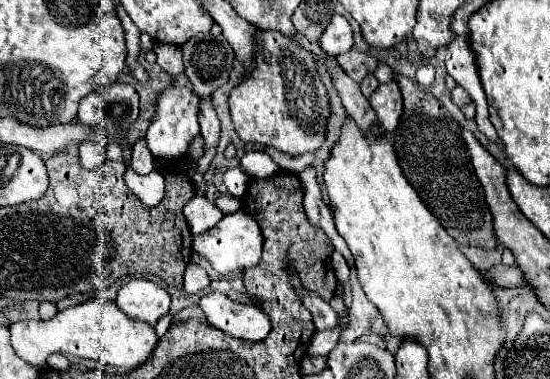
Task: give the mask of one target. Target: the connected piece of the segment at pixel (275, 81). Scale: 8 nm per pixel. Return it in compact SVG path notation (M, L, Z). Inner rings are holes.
M257 28L251 68L243 72L241 82L229 94L231 120L245 144L271 146L299 156L315 152L325 142L331 104L313 56L285 34Z

